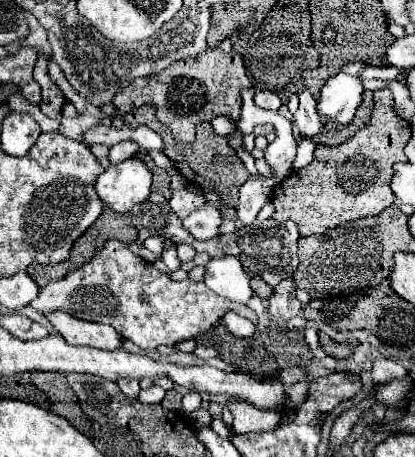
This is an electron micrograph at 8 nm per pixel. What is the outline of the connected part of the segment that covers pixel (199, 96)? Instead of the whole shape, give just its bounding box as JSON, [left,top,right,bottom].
[112,48,250,142]

